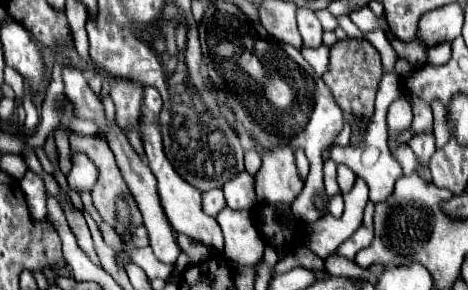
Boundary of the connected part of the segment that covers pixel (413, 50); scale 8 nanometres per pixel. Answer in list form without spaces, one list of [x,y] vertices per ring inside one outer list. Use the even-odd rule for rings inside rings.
[[[388,36],[388,40],[390,40],[390,44],[392,44],[392,48],[402,56],[402,58],[406,58],[406,60],[410,60],[412,64],[416,64],[418,66],[418,62],[424,62],[426,60],[426,54],[428,54],[428,48],[424,46],[424,44],[420,44],[418,40],[412,40],[412,42],[402,42],[402,40],[398,40],[396,36]]]

